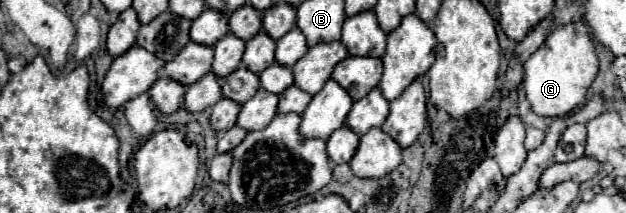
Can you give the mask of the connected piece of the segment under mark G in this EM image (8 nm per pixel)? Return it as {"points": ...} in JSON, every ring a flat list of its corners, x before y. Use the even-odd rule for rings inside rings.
{"points":[[584,23,556,27,538,51,524,63,524,91,532,103,532,111,540,117,564,117,580,107,586,91,598,73,598,57]]}

